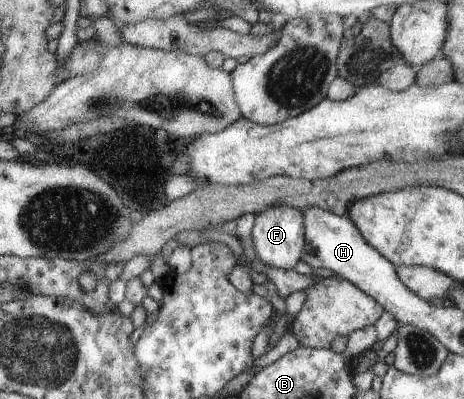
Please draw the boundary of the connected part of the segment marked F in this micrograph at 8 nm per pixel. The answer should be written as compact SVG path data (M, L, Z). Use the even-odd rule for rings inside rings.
M285 205L265 208L254 217L251 239L253 241L255 256L261 259L265 265L275 269L291 270L300 260L305 246L305 228L301 221L301 213L298 208Z

